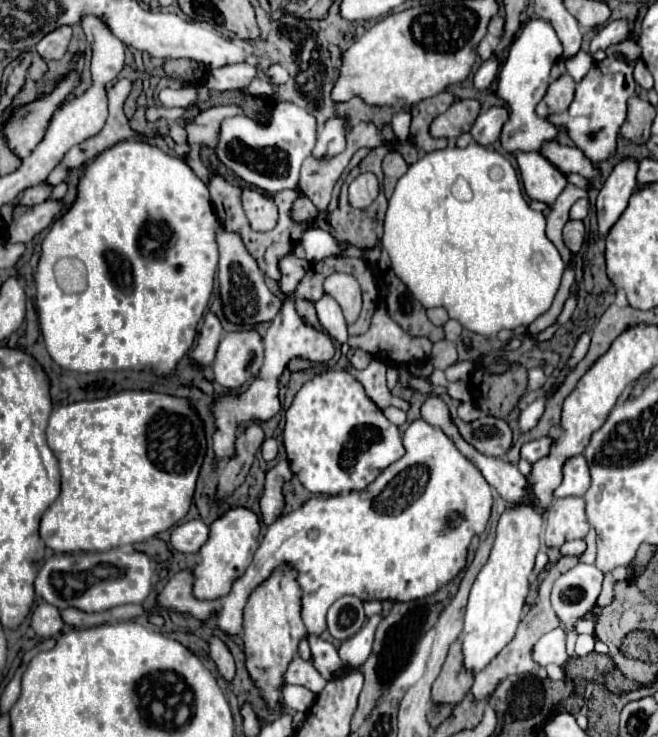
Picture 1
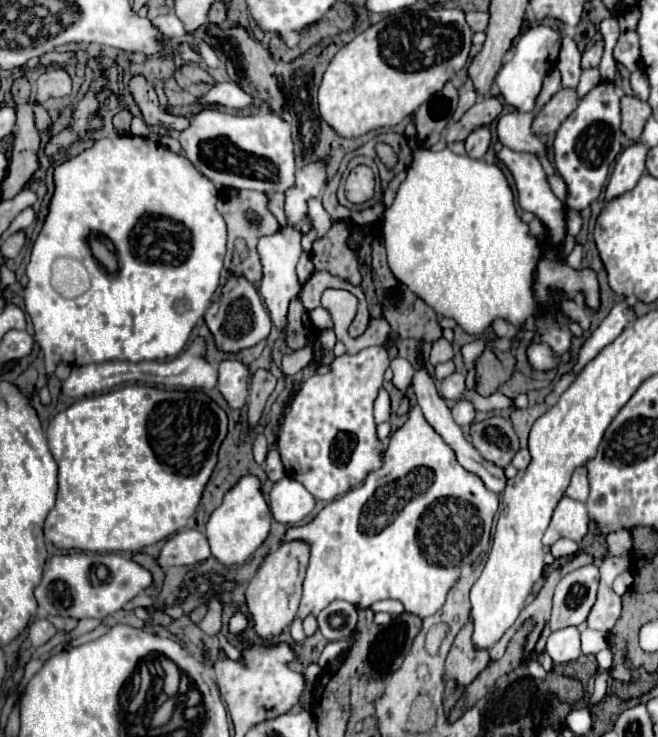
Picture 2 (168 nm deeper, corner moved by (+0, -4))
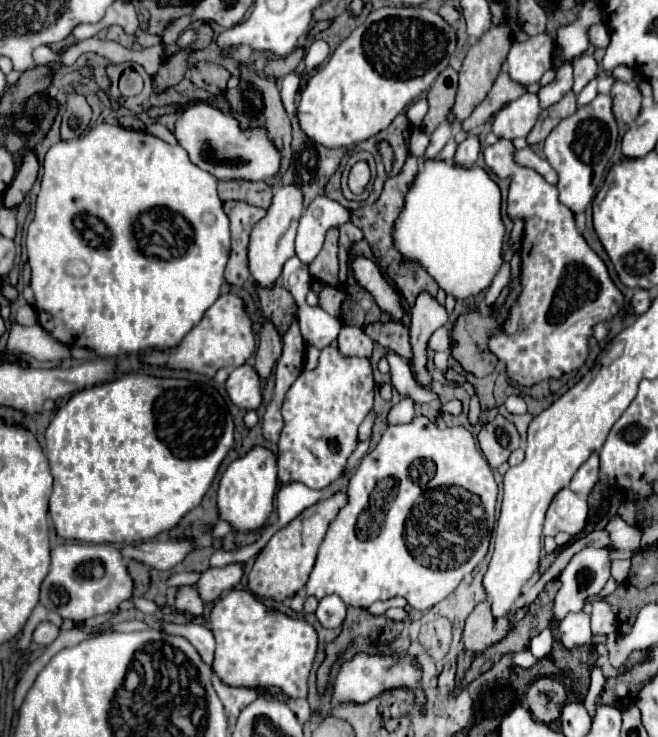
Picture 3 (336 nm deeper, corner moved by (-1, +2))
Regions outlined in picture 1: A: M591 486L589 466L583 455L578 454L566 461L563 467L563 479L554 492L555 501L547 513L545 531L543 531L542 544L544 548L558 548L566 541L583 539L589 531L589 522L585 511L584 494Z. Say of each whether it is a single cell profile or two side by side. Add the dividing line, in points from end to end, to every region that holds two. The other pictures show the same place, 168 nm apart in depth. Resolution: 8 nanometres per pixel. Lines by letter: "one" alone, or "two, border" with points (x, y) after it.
A: two, border (582, 497), (567, 495), (555, 499)

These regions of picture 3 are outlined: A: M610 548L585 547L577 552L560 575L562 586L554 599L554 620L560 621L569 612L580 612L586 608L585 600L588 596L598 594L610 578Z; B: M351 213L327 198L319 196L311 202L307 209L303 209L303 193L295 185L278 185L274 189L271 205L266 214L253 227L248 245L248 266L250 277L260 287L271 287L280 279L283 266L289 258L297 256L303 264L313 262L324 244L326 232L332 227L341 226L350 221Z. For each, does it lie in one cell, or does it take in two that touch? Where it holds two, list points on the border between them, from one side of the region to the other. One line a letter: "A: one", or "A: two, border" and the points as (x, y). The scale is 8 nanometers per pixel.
A: one
B: two, border (304, 209), (301, 212), (295, 233), (294, 252), (296, 254)

